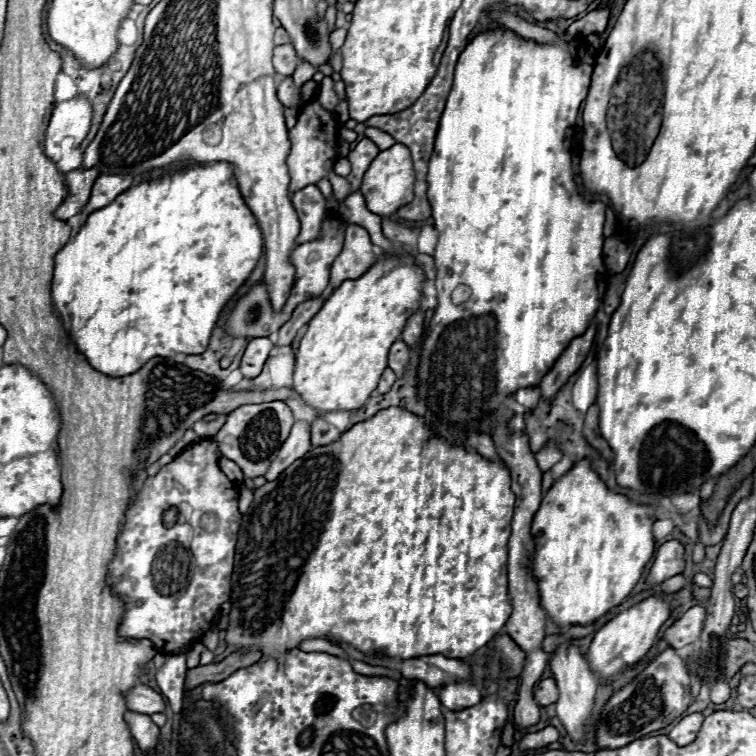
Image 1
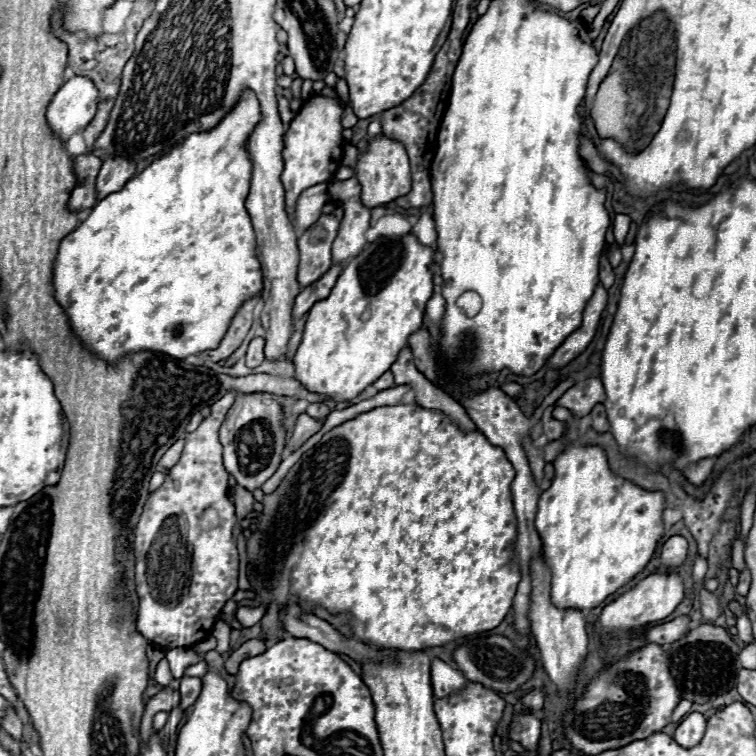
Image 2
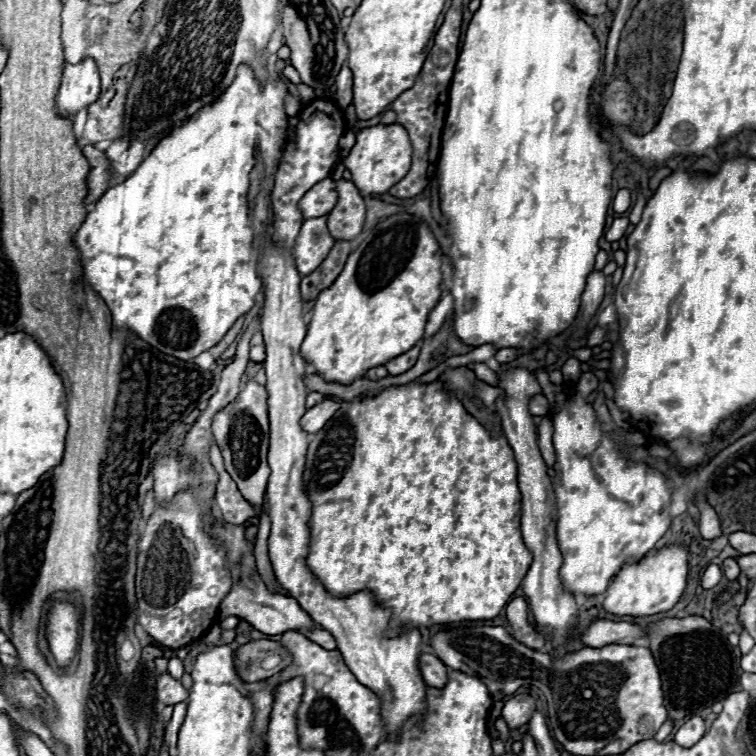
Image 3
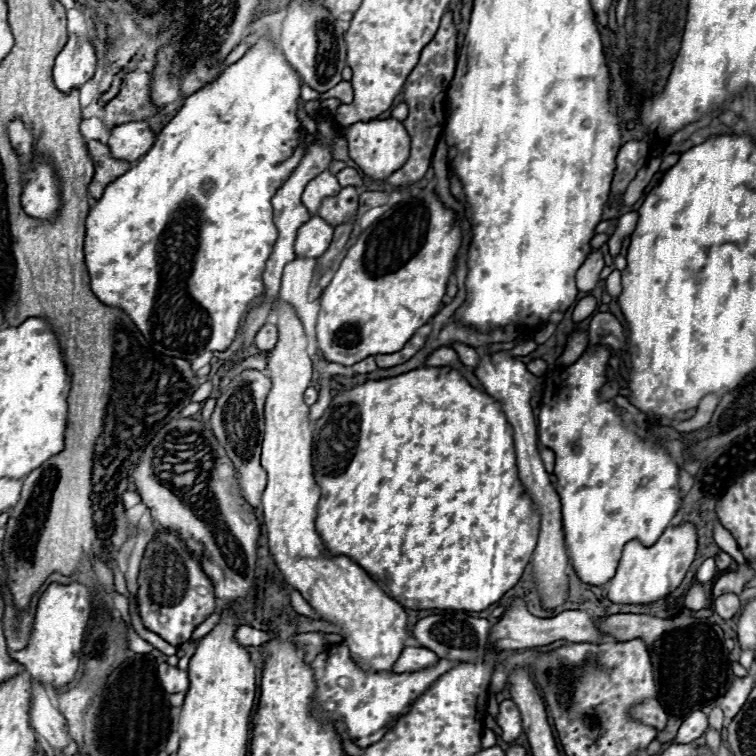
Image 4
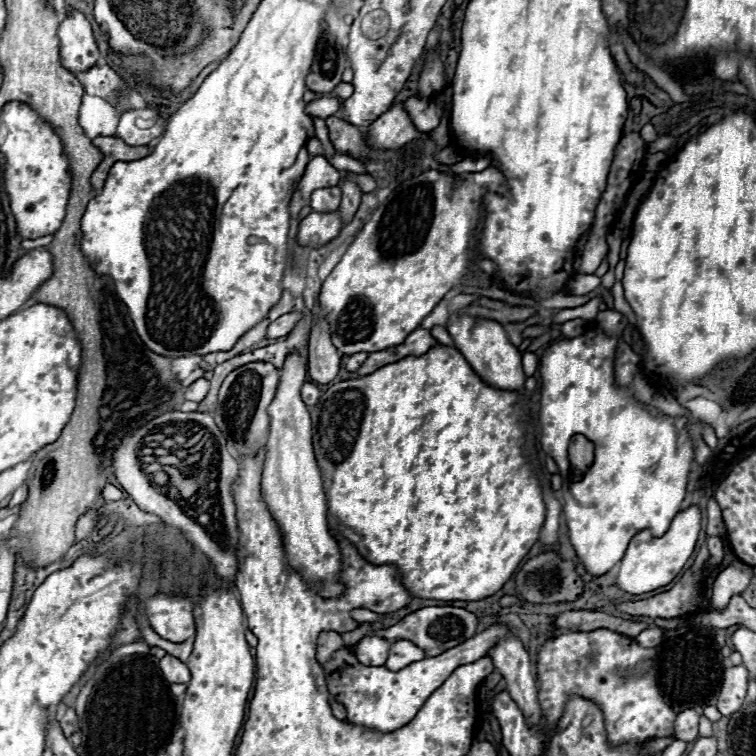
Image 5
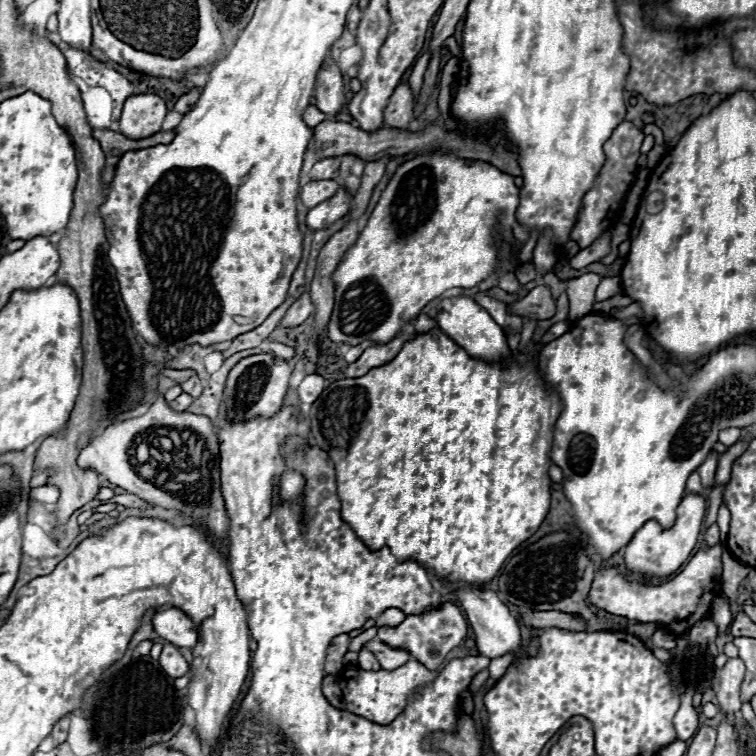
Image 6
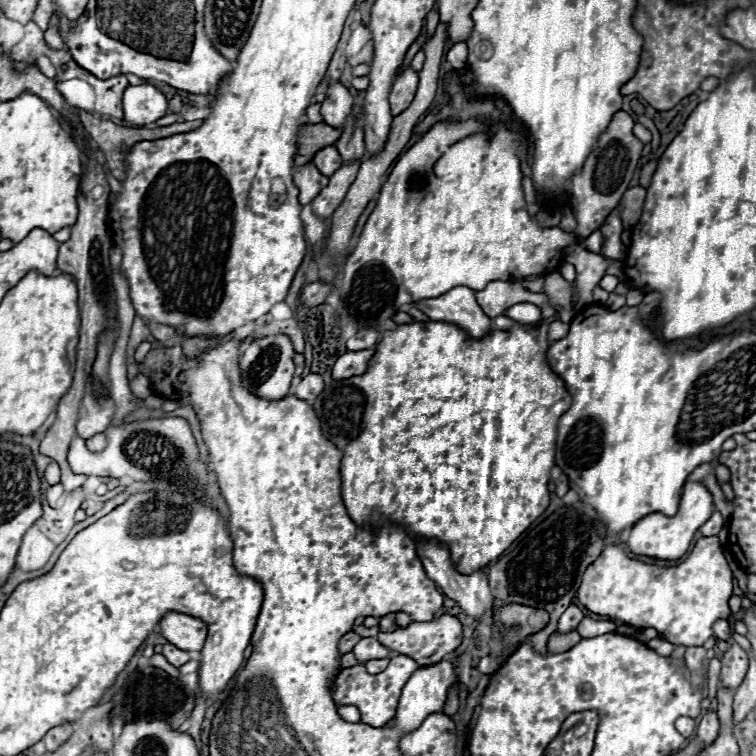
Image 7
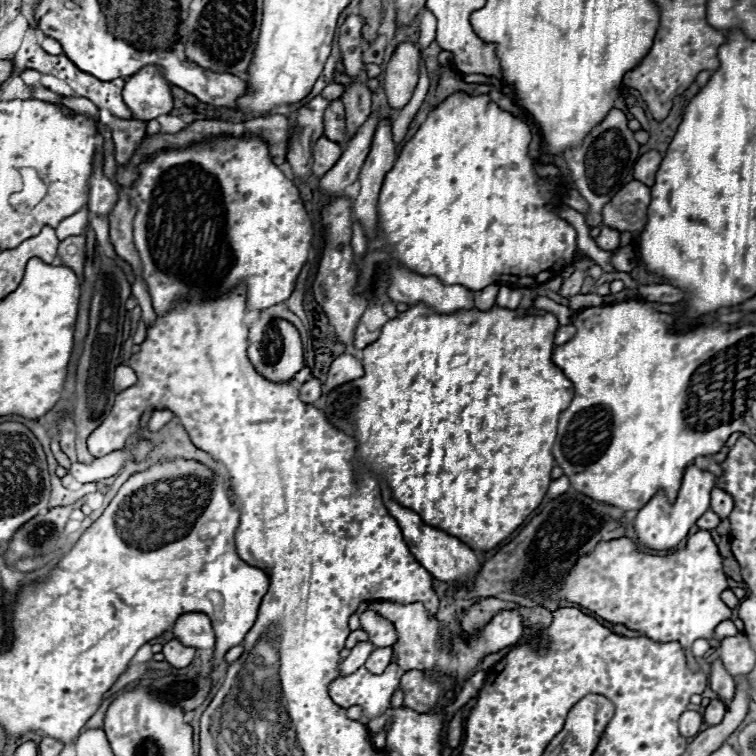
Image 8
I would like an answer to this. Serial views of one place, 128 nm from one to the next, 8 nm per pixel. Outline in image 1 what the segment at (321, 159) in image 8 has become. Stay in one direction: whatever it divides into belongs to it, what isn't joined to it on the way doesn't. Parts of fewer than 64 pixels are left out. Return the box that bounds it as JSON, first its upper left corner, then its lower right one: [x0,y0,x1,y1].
[292,184,326,246]

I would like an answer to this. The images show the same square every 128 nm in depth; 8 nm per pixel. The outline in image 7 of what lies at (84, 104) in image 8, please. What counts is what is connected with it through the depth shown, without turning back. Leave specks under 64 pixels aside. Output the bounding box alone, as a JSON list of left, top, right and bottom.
[80,110,200,180]

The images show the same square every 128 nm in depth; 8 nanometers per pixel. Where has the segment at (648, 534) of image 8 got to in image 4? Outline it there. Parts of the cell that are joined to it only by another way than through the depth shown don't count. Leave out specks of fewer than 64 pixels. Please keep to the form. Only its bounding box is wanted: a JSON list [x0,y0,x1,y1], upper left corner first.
[608,524,696,604]

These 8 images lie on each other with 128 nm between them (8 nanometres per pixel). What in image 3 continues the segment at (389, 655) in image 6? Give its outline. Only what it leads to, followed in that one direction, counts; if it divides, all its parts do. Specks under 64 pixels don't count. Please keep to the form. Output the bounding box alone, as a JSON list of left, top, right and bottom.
[420,654,448,688]

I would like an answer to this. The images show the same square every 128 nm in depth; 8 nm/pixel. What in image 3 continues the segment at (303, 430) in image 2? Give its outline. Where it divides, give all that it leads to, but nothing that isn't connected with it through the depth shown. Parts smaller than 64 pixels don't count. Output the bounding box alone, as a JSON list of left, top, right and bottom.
[300,398,340,434]

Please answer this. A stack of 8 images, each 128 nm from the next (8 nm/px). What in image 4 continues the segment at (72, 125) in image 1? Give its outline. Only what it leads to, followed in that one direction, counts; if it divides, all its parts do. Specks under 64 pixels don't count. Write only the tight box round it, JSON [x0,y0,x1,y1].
[54,36,96,92]

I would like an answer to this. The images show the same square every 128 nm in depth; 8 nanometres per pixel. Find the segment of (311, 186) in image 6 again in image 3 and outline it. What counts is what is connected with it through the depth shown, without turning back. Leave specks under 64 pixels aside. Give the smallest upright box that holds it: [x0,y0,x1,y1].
[328,180,366,242]

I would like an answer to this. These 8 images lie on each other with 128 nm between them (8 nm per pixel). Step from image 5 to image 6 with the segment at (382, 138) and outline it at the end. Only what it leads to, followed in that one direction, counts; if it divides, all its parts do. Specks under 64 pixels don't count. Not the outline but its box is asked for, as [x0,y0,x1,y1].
[384,84,414,130]

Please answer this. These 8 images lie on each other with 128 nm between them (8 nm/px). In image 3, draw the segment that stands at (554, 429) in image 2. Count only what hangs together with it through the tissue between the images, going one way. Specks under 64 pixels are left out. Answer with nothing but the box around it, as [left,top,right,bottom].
[538,416,556,468]

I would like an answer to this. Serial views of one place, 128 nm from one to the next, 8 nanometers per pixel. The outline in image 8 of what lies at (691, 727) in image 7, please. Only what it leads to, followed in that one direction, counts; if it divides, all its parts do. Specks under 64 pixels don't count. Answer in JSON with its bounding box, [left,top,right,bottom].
[678,710,702,738]

